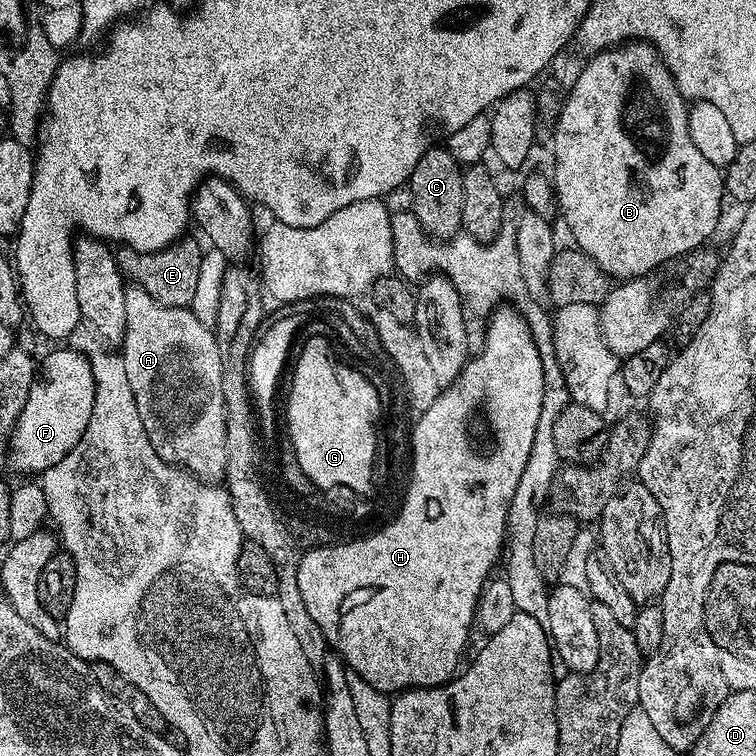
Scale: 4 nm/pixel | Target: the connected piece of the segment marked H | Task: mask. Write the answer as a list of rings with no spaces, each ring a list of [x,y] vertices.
[[[501,306],[495,309],[487,320],[488,329],[484,332],[484,345],[481,346],[480,353],[477,356],[475,353],[464,365],[464,369],[453,378],[451,384],[440,391],[438,398],[434,398],[434,406],[430,406],[430,410],[415,417],[416,422],[412,430],[416,434],[417,473],[416,484],[410,489],[407,510],[384,532],[384,536],[370,538],[368,544],[352,544],[344,547],[344,552],[316,552],[310,559],[304,560],[304,564],[308,566],[304,570],[304,602],[310,618],[318,622],[318,630],[322,630],[329,649],[339,656],[357,677],[385,694],[399,694],[409,688],[439,688],[441,684],[448,683],[457,675],[461,667],[460,655],[468,644],[468,635],[474,632],[476,603],[480,601],[480,591],[493,575],[492,566],[495,562],[497,565],[501,559],[502,549],[506,544],[508,507],[522,476],[522,470],[526,468],[526,462],[530,458],[536,431],[542,427],[540,415],[544,412],[544,392],[546,393],[542,358],[538,358],[538,346],[534,346],[534,338],[522,314],[511,306]]]

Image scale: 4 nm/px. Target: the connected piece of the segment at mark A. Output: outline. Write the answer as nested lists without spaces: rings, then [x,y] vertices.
[[[138,286],[125,287],[124,294],[126,296],[126,330],[122,341],[122,355],[126,366],[126,379],[130,381],[130,390],[134,390],[134,402],[138,406],[138,414],[142,418],[142,430],[146,430],[146,438],[150,438],[150,446],[154,446],[158,458],[162,458],[168,464],[175,464],[177,468],[183,468],[185,472],[195,476],[197,480],[205,482],[223,481],[225,479],[224,471],[227,466],[227,420],[222,390],[222,354],[219,353],[219,344],[216,341],[215,331],[211,327],[203,325],[195,317],[190,307],[175,308],[174,306],[166,306],[162,302],[150,298],[150,294],[146,294],[146,290],[142,290]]]

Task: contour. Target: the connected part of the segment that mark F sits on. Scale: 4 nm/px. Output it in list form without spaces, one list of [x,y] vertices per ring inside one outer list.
[[[71,346],[53,348],[56,349],[44,361],[39,361],[30,394],[26,394],[26,406],[22,406],[6,445],[9,462],[20,472],[43,474],[50,470],[78,446],[86,426],[90,426],[96,389],[94,370],[83,352]]]

